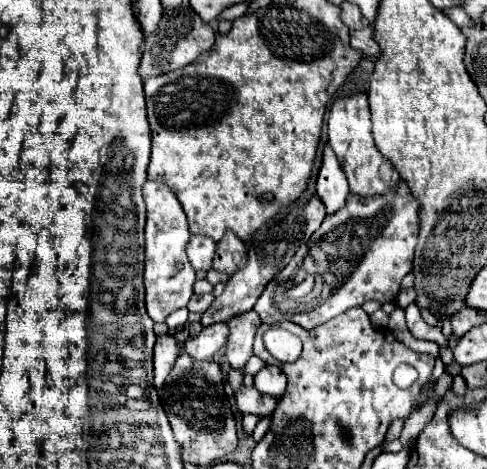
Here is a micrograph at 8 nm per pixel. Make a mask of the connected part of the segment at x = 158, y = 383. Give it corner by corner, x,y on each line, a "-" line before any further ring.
162,335
156,339
154,345
154,387
160,389
170,373
170,369
174,367
176,357
182,353
182,343
178,337
174,335

